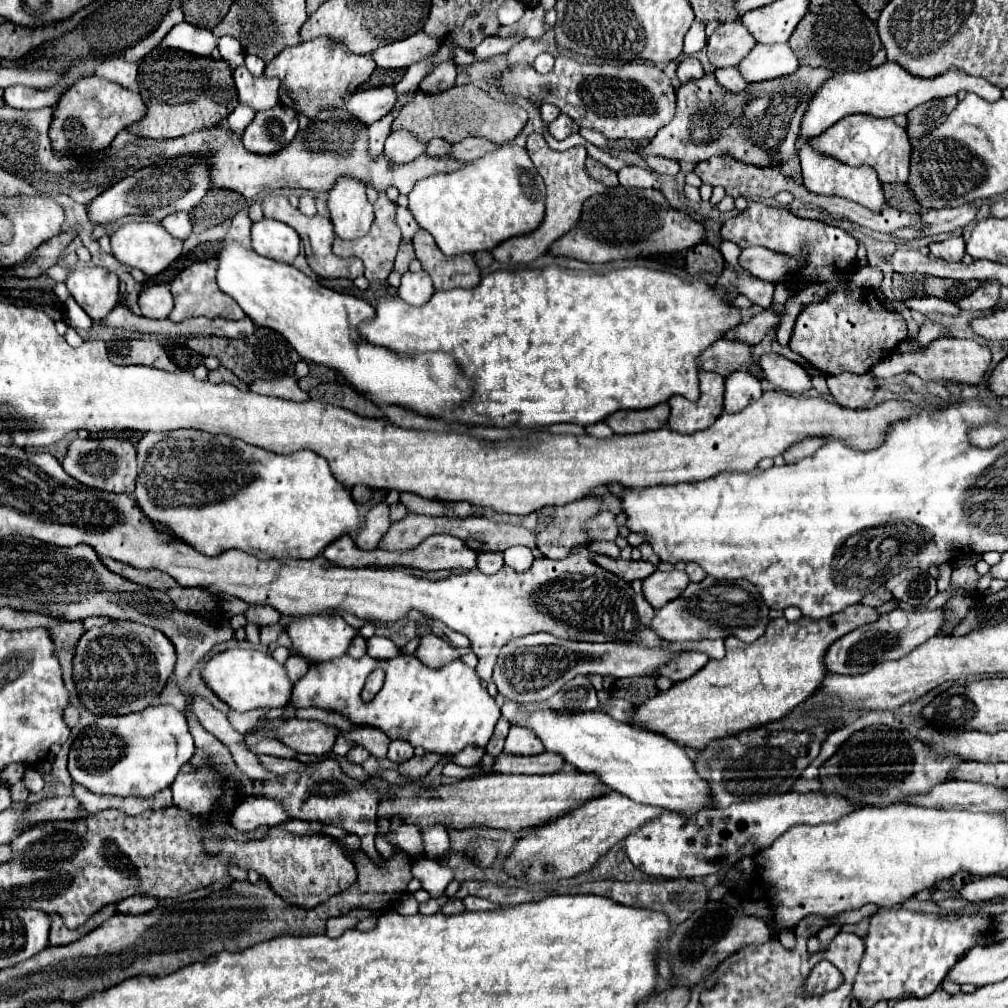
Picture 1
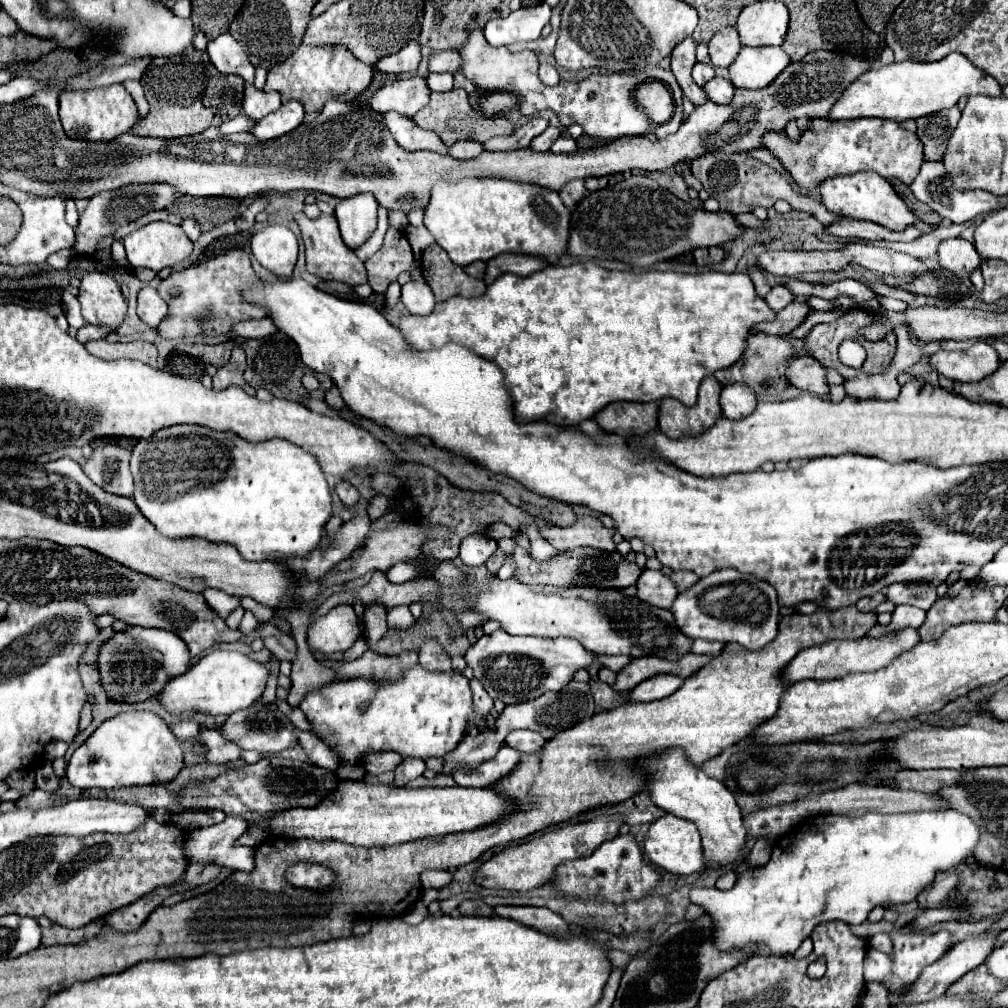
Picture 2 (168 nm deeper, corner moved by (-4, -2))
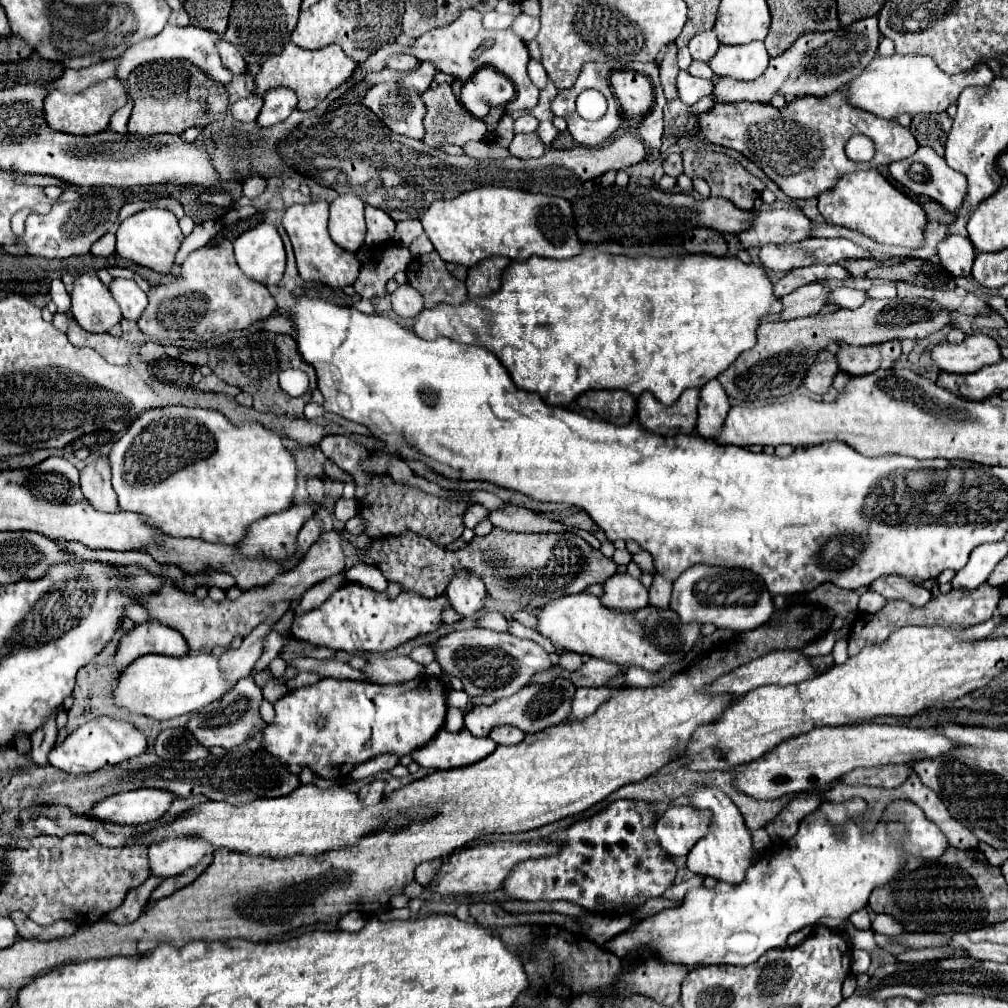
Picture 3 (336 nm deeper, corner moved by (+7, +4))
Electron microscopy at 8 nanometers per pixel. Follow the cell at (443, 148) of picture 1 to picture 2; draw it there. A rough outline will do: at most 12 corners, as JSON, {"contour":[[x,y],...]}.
{"contour":[[456,142],[450,156],[470,160],[484,152],[480,142]]}

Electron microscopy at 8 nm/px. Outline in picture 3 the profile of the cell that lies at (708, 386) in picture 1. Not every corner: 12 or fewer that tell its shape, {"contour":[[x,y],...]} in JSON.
{"contour":[[697,388],[673,406],[643,392],[637,422],[655,434],[693,434]]}

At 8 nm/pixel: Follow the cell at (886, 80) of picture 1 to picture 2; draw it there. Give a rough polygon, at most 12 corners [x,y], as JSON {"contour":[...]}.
{"contour":[[952,52],[870,68],[828,118],[904,122],[962,96],[1002,96]]}

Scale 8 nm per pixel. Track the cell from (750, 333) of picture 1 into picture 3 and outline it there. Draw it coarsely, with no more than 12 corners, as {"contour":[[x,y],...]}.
{"contour":[[821,284],[801,286],[781,298],[779,318],[815,316],[827,304]]}

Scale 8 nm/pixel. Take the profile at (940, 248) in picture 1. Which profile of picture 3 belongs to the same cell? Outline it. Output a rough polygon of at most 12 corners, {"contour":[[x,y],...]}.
{"contour":[[947,236],[939,262],[953,276],[971,276],[975,248],[969,238]]}

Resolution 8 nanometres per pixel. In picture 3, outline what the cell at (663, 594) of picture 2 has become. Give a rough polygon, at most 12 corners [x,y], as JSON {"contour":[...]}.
{"contour":[[627,572],[603,586],[611,610],[633,612],[649,606],[649,590]]}

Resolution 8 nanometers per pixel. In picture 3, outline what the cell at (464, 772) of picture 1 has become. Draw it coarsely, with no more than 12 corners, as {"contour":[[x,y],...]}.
{"contour":[[441,730],[413,760],[431,770],[471,766],[497,744]]}

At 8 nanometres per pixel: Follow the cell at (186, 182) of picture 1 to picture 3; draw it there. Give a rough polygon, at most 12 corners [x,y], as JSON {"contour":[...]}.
{"contour":[[101,186],[49,214],[17,238],[33,256],[87,254],[127,202]]}

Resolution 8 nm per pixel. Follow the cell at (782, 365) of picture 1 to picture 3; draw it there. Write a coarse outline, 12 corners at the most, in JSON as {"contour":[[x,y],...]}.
{"contour":[[829,350],[817,354],[803,386],[825,394],[839,368]]}

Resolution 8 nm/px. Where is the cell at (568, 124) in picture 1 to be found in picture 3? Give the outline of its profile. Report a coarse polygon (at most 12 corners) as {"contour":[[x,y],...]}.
{"contour":[[537,132],[517,134],[509,152],[539,158],[545,144]]}

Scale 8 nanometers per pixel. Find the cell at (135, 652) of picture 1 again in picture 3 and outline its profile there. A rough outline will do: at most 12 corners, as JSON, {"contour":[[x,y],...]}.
{"contour":[[155,620],[135,624],[113,656],[115,676],[141,656],[181,658],[177,630]]}

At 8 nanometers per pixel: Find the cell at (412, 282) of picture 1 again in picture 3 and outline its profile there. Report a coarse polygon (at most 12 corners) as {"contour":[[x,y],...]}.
{"contour":[[409,284],[391,294],[401,318],[415,318],[423,310],[421,294]]}

